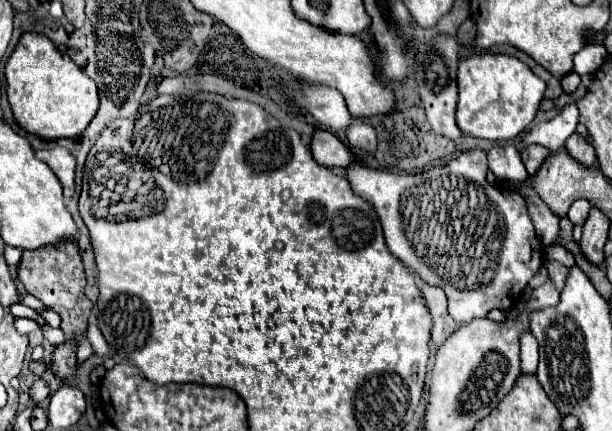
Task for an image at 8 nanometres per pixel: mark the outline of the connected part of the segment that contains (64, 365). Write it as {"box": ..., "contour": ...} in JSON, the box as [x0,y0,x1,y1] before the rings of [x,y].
{"box":[17,239,93,381],"contour":[[[63,239],[57,245],[47,245],[47,247],[33,249],[33,251],[23,251],[21,261],[17,265],[17,277],[21,279],[25,289],[31,295],[35,295],[47,309],[59,313],[61,331],[65,335],[65,341],[61,345],[55,345],[49,369],[61,381],[73,379],[75,369],[77,369],[77,359],[75,359],[77,343],[87,333],[87,319],[93,309],[93,303],[83,293],[87,279],[85,279],[83,261],[81,261],[77,243],[71,239]]]}

